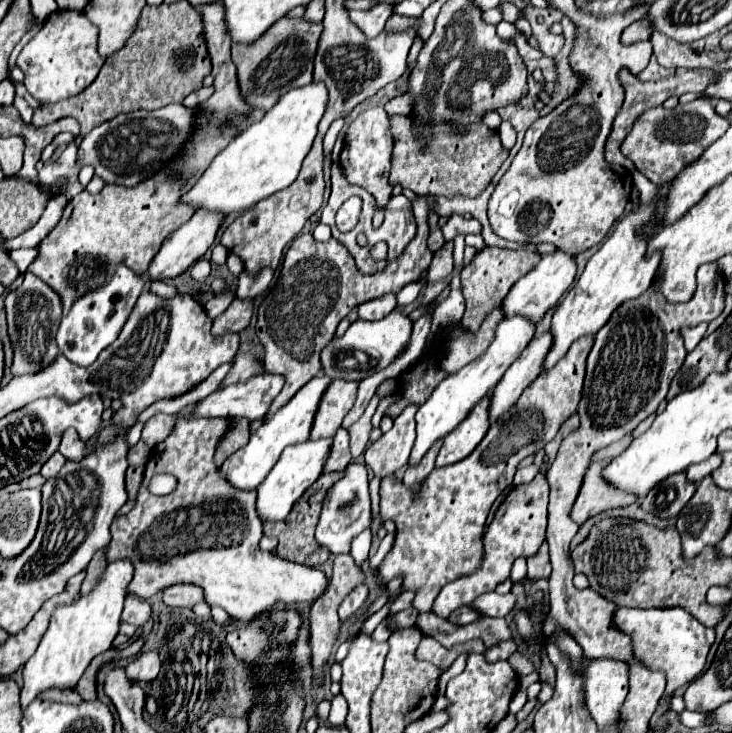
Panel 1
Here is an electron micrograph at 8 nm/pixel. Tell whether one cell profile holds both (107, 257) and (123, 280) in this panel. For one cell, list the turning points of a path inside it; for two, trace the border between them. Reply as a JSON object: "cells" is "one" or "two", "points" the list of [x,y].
{"cells":"two","points":[[74,305],[86,293],[94,292],[96,289],[102,288],[102,285],[110,282],[121,264],[130,268],[136,275],[146,275]]}

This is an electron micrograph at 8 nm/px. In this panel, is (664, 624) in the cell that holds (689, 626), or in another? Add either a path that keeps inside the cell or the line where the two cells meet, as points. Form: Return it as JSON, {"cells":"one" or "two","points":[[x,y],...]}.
{"cells":"one","points":[[675,617]]}

